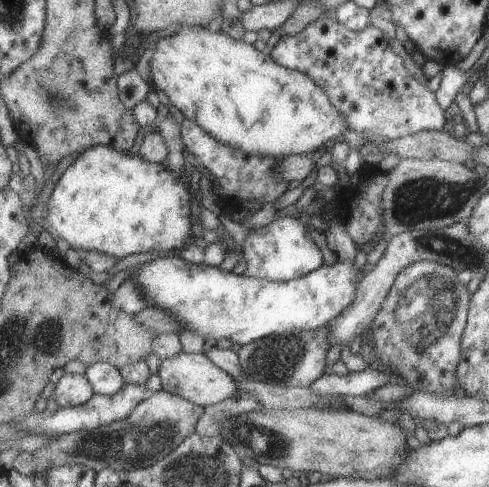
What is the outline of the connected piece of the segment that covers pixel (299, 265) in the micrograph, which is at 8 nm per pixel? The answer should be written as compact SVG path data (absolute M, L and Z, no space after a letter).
M292 217L275 218L264 227L257 227L248 234L243 242L243 254L248 267L246 276L286 282L306 276L323 265L322 252L318 246L306 237L307 226Z

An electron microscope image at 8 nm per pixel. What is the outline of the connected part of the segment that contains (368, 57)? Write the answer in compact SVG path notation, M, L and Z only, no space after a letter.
M322 15L310 23L302 32L282 36L269 54L276 64L309 76L323 88L330 102L343 114L348 130L366 132L379 136L381 140L401 139L422 131L446 130L444 110L428 87L413 77L405 67L403 58L387 43L382 29L368 25L362 32L352 32L340 21Z

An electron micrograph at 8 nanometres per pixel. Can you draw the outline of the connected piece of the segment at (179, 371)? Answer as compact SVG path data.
M182 351L179 355L162 359L157 374L161 378L161 385L165 391L203 407L218 404L225 398L234 398L239 394L234 378L225 370L218 368L204 353L194 354Z

